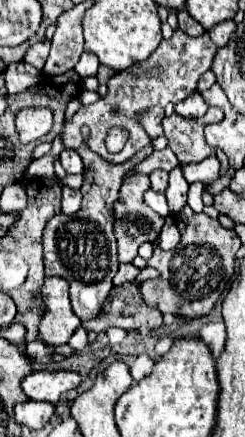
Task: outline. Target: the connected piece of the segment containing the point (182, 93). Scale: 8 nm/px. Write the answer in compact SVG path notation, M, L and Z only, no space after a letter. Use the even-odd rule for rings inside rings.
M176 28L172 38L160 42L160 46L152 54L152 58L148 58L146 62L134 64L128 70L116 72L108 80L106 98L86 106L86 108L80 108L74 114L74 118L64 124L64 130L62 130L64 146L76 150L82 144L88 144L88 148L92 152L100 154L104 160L108 160L112 164L120 164L120 162L132 158L140 148L150 144L150 136L144 134L144 130L138 124L138 112L142 112L150 106L166 106L170 102L178 104L178 102L186 100L192 92L196 92L196 84L198 84L200 76L206 70L210 70L212 60L216 56L216 50L218 50L218 46L210 40L208 32L204 32L200 36L188 36L186 32ZM84 126L90 130L88 140L84 140L84 136L82 136ZM112 126L122 126L130 132L130 138L128 138L126 146L118 154L110 154L106 150L106 144L104 144L104 138L106 138L106 134Z

